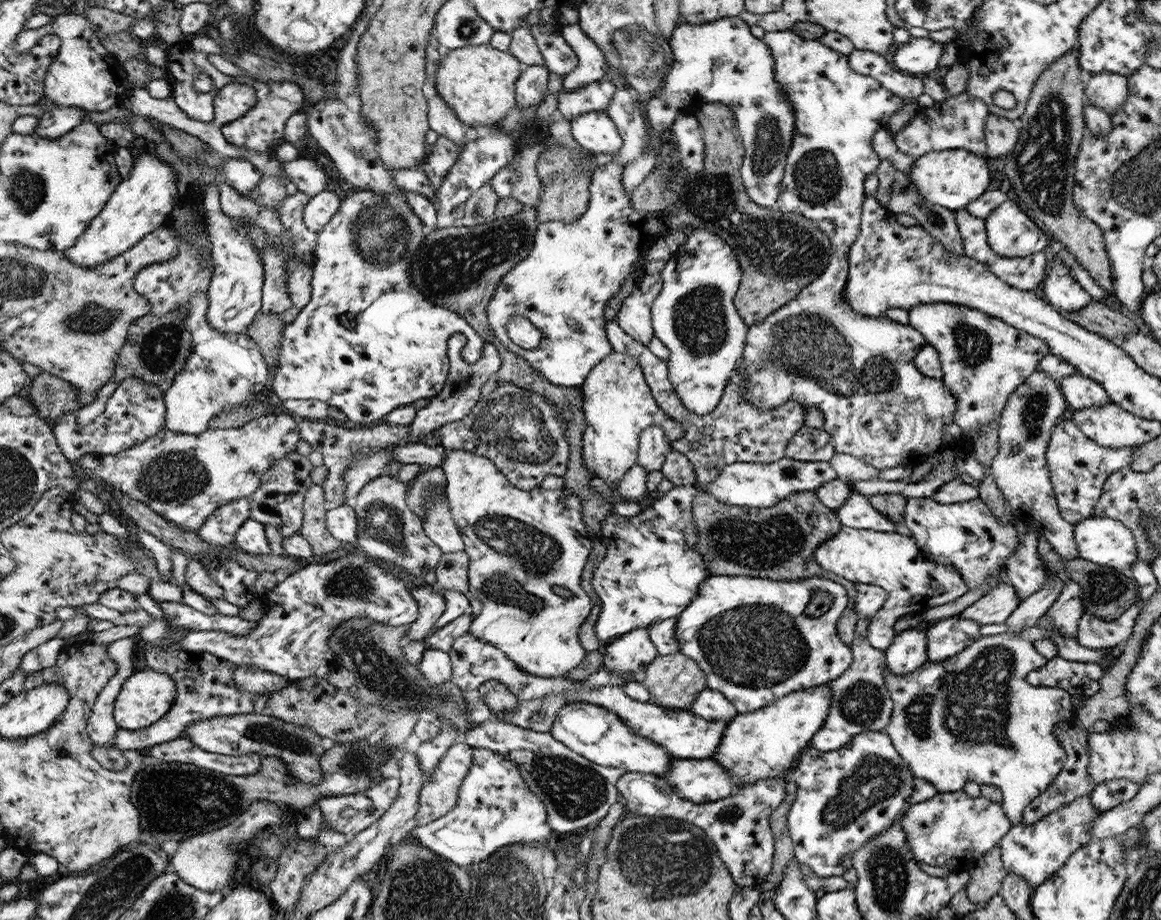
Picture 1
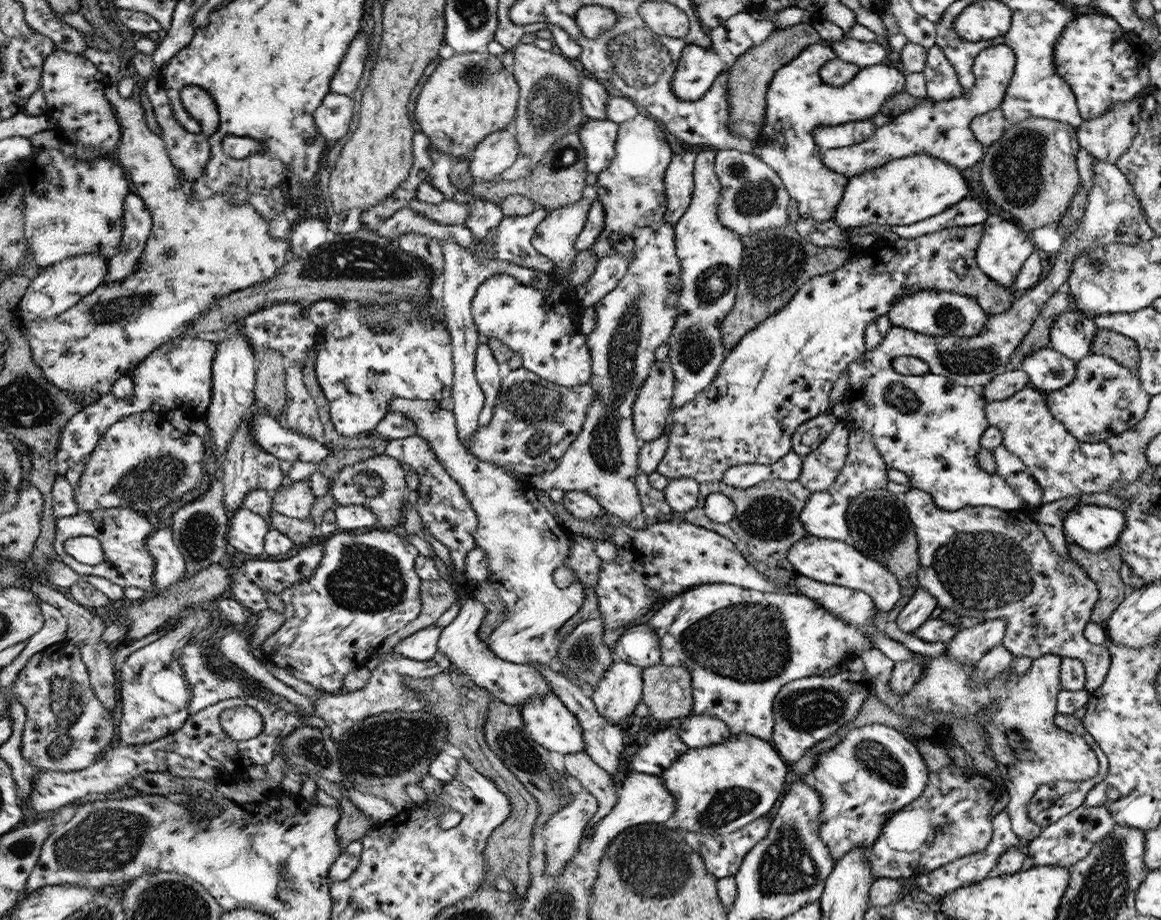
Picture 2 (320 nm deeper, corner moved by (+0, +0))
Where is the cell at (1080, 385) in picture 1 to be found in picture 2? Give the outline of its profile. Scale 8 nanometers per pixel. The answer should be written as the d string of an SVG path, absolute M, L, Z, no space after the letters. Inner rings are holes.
M1048 346L1028 354L1021 361L1021 369L1029 376L1032 388L1049 393L1064 388L1074 380L1077 362L1070 362Z

